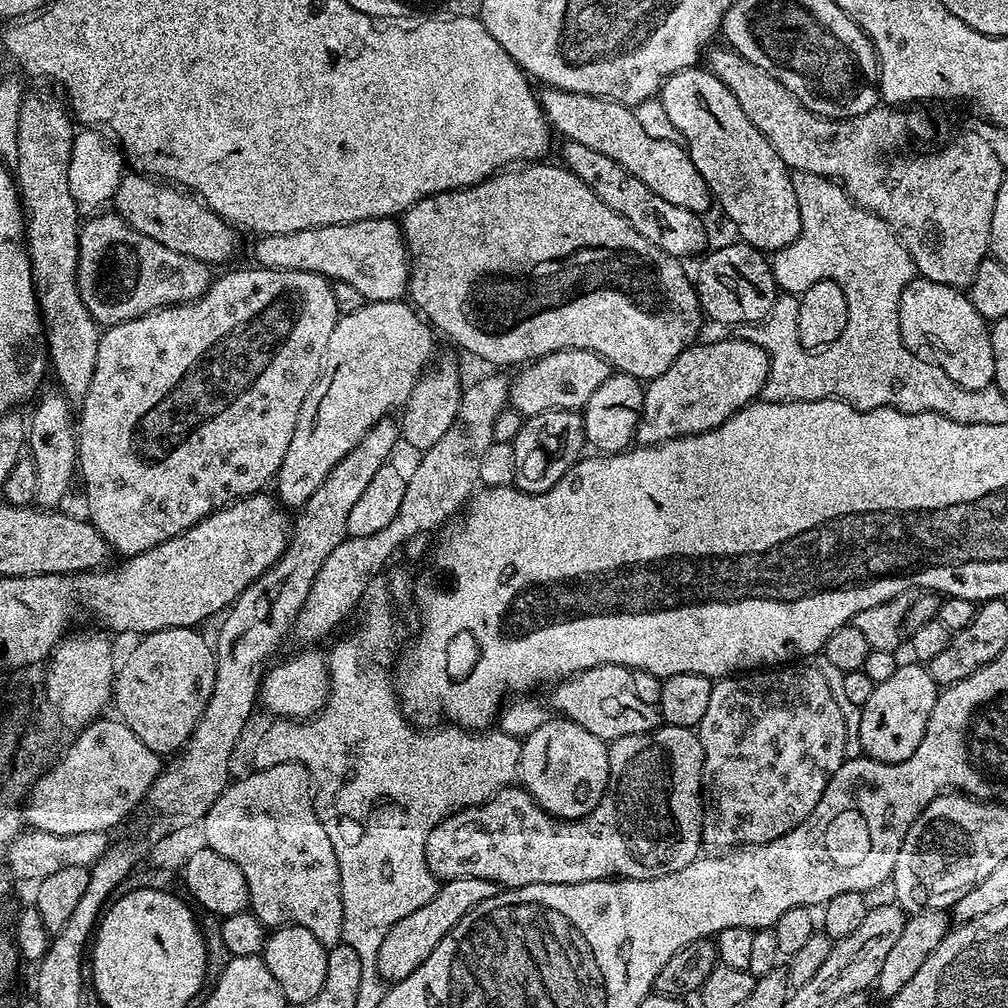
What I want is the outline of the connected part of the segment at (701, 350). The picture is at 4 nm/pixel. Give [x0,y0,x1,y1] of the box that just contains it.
[636,338,768,445]

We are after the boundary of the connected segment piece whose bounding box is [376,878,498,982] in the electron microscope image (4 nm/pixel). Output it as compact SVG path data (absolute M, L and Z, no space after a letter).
M454 878L443 881L437 887L434 898L426 902L426 906L418 906L414 914L406 914L406 918L394 922L394 926L386 930L386 938L382 938L382 946L378 946L376 959L376 971L380 973L380 979L399 982L414 974L414 970L422 966L426 958L430 958L434 946L438 946L438 942L442 942L442 938L446 938L446 934L450 934L450 930L454 930L454 926L458 926L466 914L470 914L474 906L486 902L486 898L494 898L497 891L498 885L486 878Z

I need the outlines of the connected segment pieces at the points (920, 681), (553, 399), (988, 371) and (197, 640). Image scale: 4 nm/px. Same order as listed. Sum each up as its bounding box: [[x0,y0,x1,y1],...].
[[860,662,938,764],[508,348,610,418],[900,278,996,390],[112,628,216,758]]

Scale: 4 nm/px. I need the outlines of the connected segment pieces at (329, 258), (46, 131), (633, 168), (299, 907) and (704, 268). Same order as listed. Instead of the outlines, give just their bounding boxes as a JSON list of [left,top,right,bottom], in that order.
[[252,216,410,302],[14,95,102,406],[538,87,714,214],[202,760,344,949],[694,244,778,326]]

